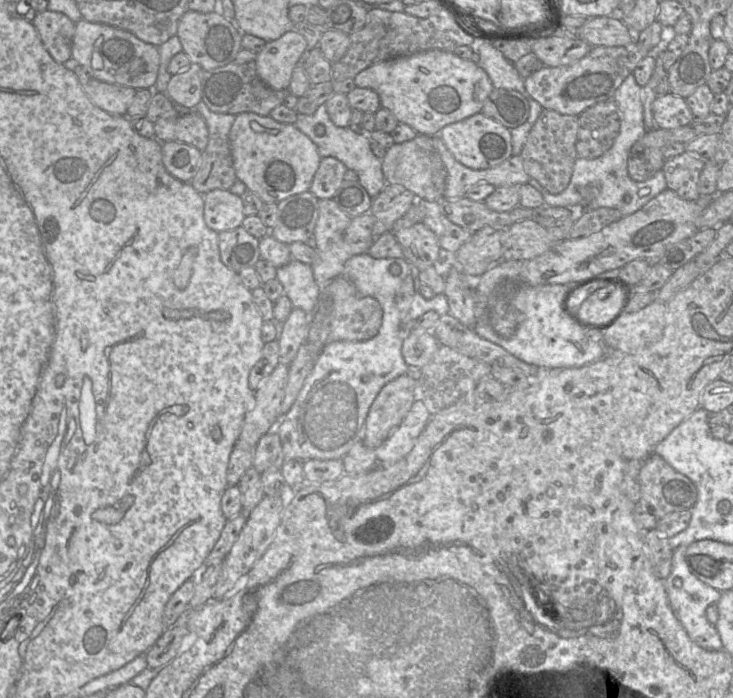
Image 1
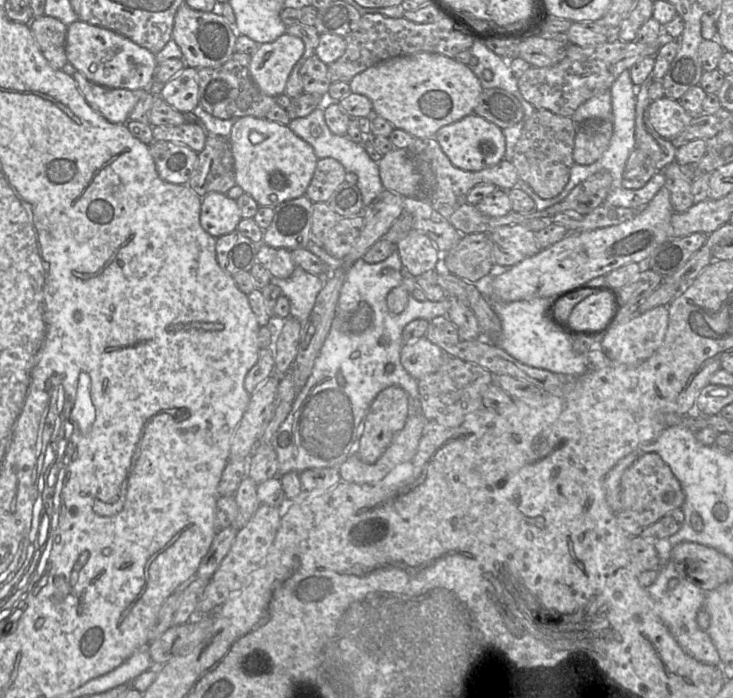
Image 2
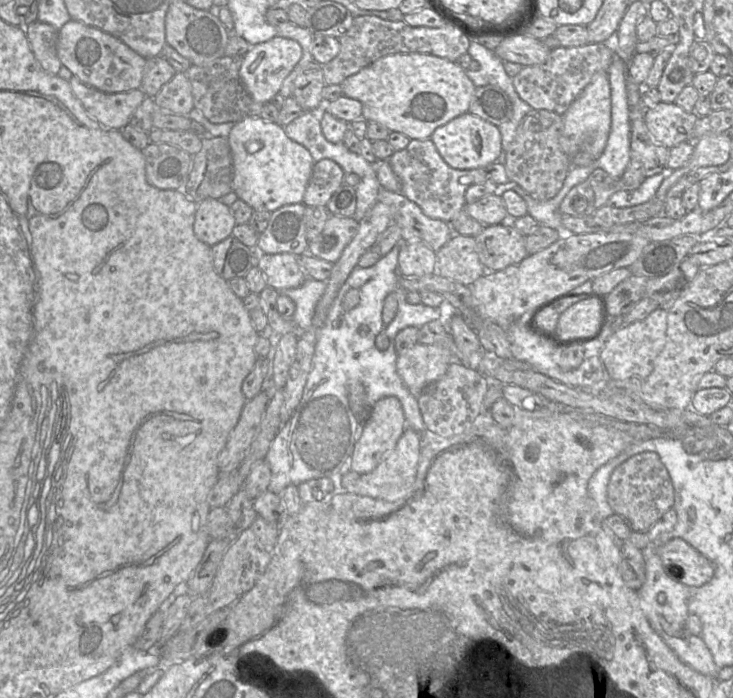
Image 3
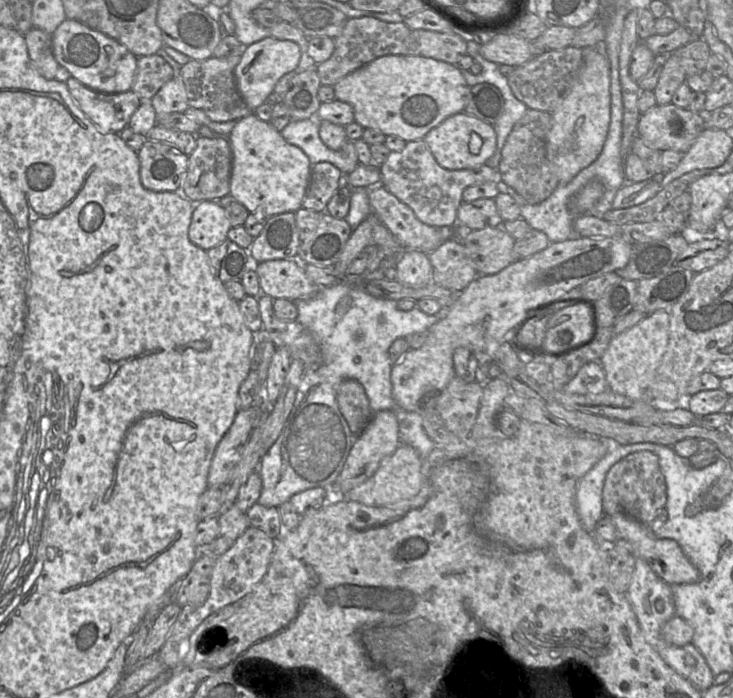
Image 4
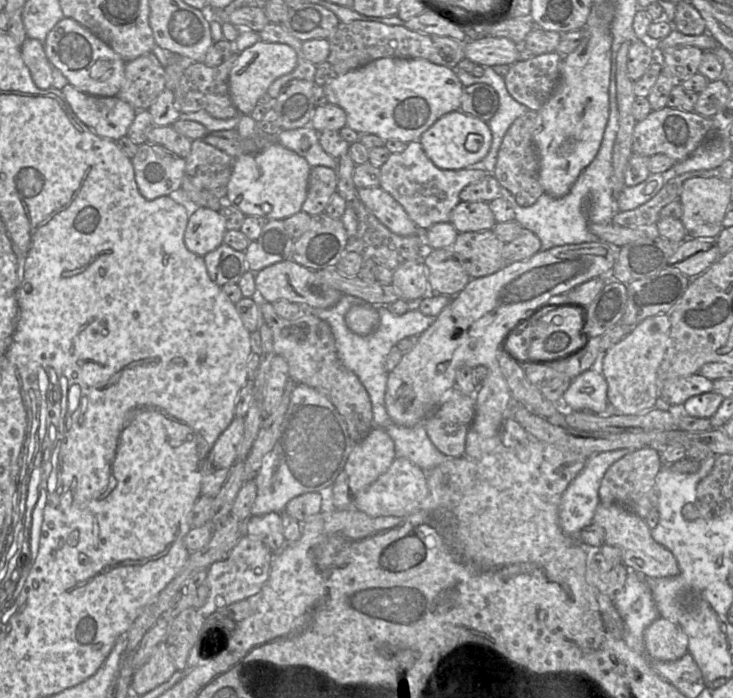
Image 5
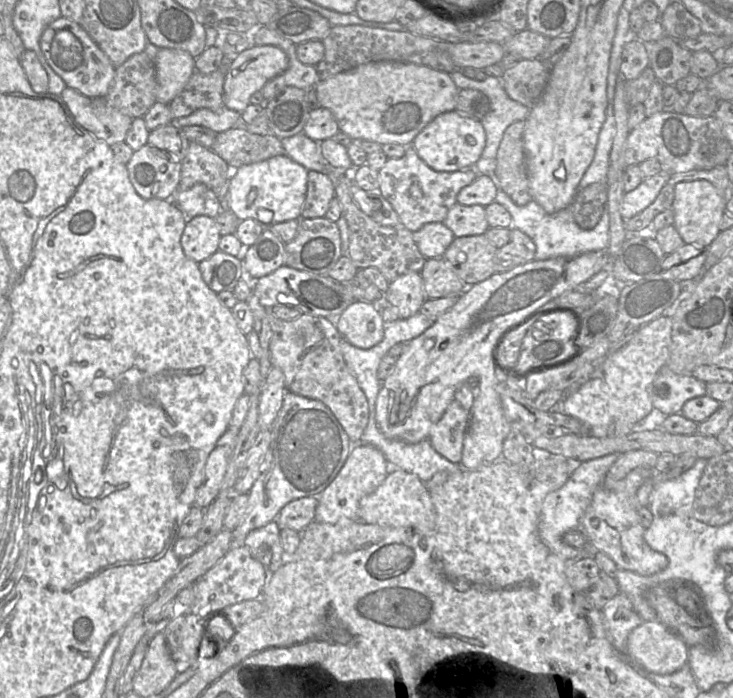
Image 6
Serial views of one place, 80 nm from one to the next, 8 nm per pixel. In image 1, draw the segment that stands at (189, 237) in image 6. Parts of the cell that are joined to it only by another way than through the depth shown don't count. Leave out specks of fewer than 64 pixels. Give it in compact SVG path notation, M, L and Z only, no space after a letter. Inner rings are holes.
M215 189L204 195L204 220L217 233L242 226L243 201L229 190Z

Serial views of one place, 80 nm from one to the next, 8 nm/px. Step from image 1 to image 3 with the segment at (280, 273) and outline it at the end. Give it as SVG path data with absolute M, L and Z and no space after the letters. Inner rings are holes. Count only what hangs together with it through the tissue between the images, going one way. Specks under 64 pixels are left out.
M306 277L299 287L280 292L289 297L295 305L291 321L295 324L298 333L304 333L310 328L315 306L323 295L325 287L325 281Z

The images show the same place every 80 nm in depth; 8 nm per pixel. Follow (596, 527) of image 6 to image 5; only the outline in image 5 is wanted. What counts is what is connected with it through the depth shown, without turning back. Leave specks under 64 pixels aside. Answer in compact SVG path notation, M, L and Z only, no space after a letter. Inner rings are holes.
M601 502L596 508L593 524L605 531L605 544L621 549L623 564L642 577L664 578L679 574L679 566L674 555L664 546L658 544L651 536L651 530L645 520L633 511L617 505L605 505Z

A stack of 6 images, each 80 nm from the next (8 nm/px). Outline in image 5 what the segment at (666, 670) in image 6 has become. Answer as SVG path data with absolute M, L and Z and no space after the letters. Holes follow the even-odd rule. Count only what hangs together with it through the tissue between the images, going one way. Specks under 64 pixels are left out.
M658 617L644 632L645 655L650 660L676 661L688 653L689 637L681 627Z

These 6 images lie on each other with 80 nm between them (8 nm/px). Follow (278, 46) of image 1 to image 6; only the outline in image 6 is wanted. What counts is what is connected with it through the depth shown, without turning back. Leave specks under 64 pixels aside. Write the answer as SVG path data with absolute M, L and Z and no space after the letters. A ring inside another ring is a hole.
M253 45L240 52L232 61L226 74L223 87L223 102L228 109L242 113L250 104L250 97L262 90L267 82L280 75L289 66L289 58L279 47Z

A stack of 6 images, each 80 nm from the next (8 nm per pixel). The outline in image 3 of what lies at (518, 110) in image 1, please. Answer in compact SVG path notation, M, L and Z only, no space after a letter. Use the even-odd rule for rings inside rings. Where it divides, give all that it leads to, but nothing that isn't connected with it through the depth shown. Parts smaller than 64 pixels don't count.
M486 85L476 87L468 112L498 127L511 119L513 106L501 88Z

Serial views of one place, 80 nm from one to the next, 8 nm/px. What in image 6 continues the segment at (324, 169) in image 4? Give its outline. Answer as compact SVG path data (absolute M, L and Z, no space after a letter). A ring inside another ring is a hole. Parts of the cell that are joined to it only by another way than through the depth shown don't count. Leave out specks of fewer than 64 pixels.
M308 171L307 193L302 206L302 218L324 217L334 196L334 179L325 172Z

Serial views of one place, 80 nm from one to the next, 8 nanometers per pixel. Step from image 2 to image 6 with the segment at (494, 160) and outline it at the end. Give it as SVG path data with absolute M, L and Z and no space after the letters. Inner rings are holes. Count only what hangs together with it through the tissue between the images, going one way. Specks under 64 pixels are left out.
M452 110L435 117L414 138L411 145L418 156L435 171L453 172L474 168L485 144L486 134L481 121Z

